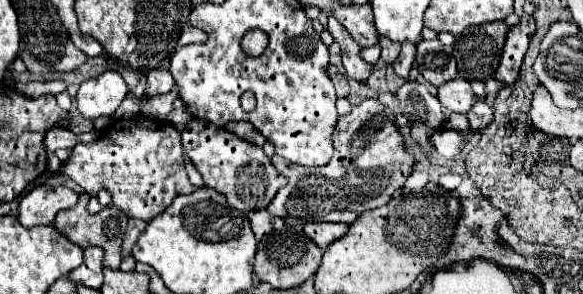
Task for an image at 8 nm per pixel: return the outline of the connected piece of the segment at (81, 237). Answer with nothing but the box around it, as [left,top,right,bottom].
[55,193,127,269]

